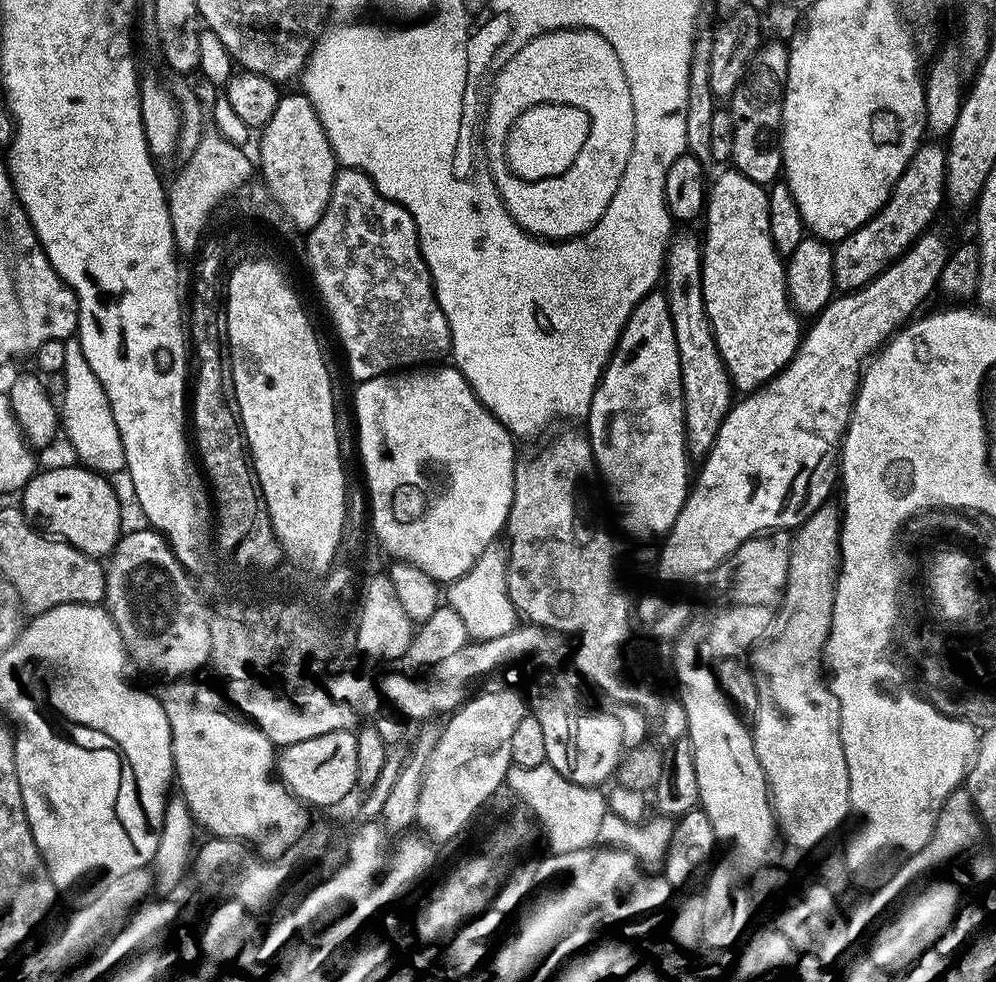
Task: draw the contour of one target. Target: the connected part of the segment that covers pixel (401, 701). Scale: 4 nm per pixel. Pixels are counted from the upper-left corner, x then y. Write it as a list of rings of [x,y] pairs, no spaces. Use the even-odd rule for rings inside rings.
[[[521,623],[508,633],[489,640],[469,642],[458,654],[450,654],[450,658],[435,663],[428,680],[415,680],[404,672],[392,672],[380,680],[380,692],[396,704],[395,711],[401,717],[416,720],[415,722],[431,721],[438,712],[449,713],[469,699],[468,687],[492,676],[495,672],[504,672],[507,668],[516,668],[521,664],[524,668],[544,668],[552,664],[560,656],[564,648],[565,637],[555,628],[544,628],[541,624]]]

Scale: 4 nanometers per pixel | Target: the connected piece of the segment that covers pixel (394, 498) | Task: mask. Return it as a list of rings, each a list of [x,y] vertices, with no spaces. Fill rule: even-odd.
[[[420,366],[415,370],[396,370],[391,374],[375,376],[369,380],[359,381],[354,388],[354,427],[358,433],[358,460],[364,463],[366,481],[366,496],[370,501],[370,528],[376,531],[376,536],[396,555],[395,559],[407,562],[426,570],[441,582],[453,582],[464,576],[476,565],[480,555],[497,543],[496,535],[505,531],[510,506],[514,498],[514,470],[518,455],[514,437],[508,429],[500,425],[499,420],[481,404],[479,398],[472,393],[466,378],[455,366],[436,368],[440,366]]]

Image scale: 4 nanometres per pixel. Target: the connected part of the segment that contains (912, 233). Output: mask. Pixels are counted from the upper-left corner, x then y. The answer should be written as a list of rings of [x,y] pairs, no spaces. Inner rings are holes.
[[[921,143],[910,158],[906,170],[898,178],[898,182],[892,188],[892,193],[888,195],[888,201],[861,228],[854,230],[845,240],[841,240],[835,245],[834,278],[841,289],[855,290],[868,284],[874,278],[878,278],[878,274],[885,272],[899,256],[903,256],[908,251],[908,247],[916,241],[916,237],[933,227],[932,219],[935,218],[940,203],[943,205],[946,200],[944,179],[948,173],[948,153],[943,143],[928,143]]]

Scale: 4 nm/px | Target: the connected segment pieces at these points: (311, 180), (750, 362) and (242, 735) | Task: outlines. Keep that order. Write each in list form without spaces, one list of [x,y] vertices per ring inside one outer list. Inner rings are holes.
[[[303,94],[281,95],[278,110],[274,110],[270,122],[264,125],[259,136],[260,162],[258,158],[258,168],[259,171],[260,168],[264,171],[262,181],[272,192],[274,198],[282,204],[286,214],[290,214],[294,227],[299,230],[313,228],[322,218],[322,214],[330,202],[330,190],[334,186],[334,178],[338,171],[336,155],[330,146],[330,138],[326,138],[326,130],[322,130],[322,122],[314,110],[314,106]]]
[[[735,170],[722,173],[711,181],[702,220],[704,309],[733,389],[747,394],[768,383],[791,362],[802,335],[801,317],[788,301],[786,264],[770,238],[765,185]]]
[[[172,678],[162,691],[166,718],[172,735],[172,766],[174,784],[184,796],[193,821],[212,836],[242,840],[265,858],[280,858],[300,835],[309,831],[308,812],[297,796],[281,784],[276,773],[277,749],[262,734],[262,730],[243,719],[235,720],[224,709],[225,697],[216,688],[196,680],[200,678]]]

